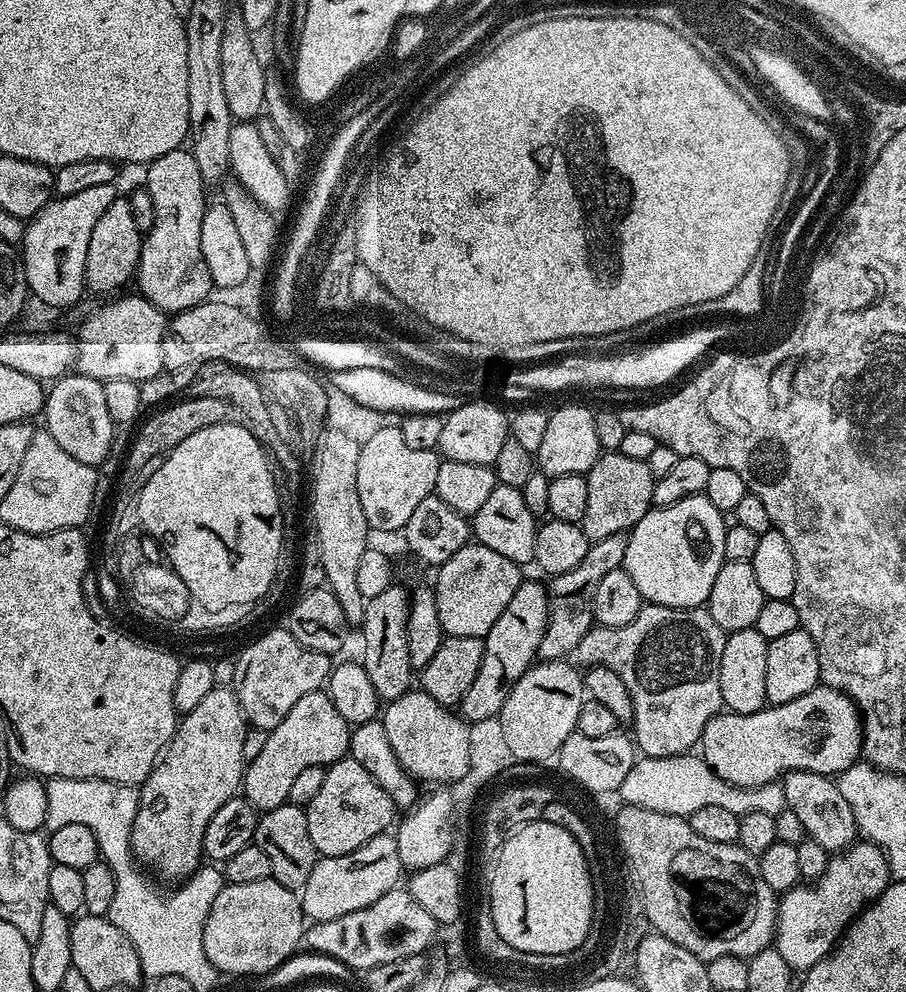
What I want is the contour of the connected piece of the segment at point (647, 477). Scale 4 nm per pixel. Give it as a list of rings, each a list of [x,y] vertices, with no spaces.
[[[601,451],[598,462],[594,462],[594,466],[586,475],[586,514],[581,518],[579,525],[590,542],[610,538],[610,534],[631,532],[632,527],[642,522],[644,515],[654,507],[652,495],[656,477],[652,475],[647,460],[628,458],[620,451]]]

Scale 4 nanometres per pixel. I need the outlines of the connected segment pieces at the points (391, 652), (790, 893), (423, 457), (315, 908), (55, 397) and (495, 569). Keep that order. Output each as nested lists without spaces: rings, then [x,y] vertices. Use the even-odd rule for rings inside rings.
[[[393,582],[375,598],[370,598],[364,605],[364,620],[358,625],[358,632],[364,635],[364,657],[362,663],[370,682],[380,695],[381,701],[396,700],[406,694],[414,684],[414,670],[410,666],[410,649],[406,643],[406,624],[410,618],[409,589],[400,582]]]
[[[857,842],[833,855],[826,870],[814,882],[814,886],[795,886],[779,897],[776,906],[776,935],[774,947],[782,954],[783,961],[797,973],[803,974],[813,968],[826,954],[833,951],[845,928],[885,892],[890,883],[886,854],[878,847],[867,842]]]
[[[383,426],[370,442],[360,445],[358,502],[362,502],[369,529],[396,533],[403,530],[422,498],[435,493],[440,462],[436,452],[412,449],[396,426]]]
[[[392,834],[370,838],[370,842],[358,846],[358,850],[350,850],[350,854],[320,856],[314,870],[310,870],[310,882],[306,882],[306,886],[302,890],[304,915],[309,921],[315,922],[342,918],[342,914],[354,914],[354,910],[362,910],[366,906],[378,902],[378,898],[382,898],[382,894],[397,887],[401,883],[400,872],[402,873],[402,865],[398,858],[398,842],[395,835]]]
[[[79,374],[61,376],[47,389],[43,420],[43,427],[50,438],[54,438],[54,442],[58,442],[58,446],[62,446],[66,454],[78,458],[78,462],[100,466],[112,448],[114,425],[110,410],[106,410],[106,390],[103,383],[94,378]]]
[[[470,542],[454,554],[445,564],[439,565],[434,583],[436,605],[438,606],[438,622],[442,622],[445,636],[478,636],[484,638],[494,626],[494,622],[506,610],[510,598],[514,598],[514,590],[522,582],[521,565],[510,562],[510,558],[502,558],[490,546]]]

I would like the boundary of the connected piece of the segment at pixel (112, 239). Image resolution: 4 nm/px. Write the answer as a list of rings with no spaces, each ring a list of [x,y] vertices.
[[[124,194],[117,195],[116,200],[114,202],[110,202],[110,206],[106,206],[106,210],[102,213],[102,218],[98,218],[98,223],[94,225],[94,231],[90,233],[90,246],[86,250],[86,274],[84,275],[84,283],[87,291],[89,293],[119,293],[121,291],[119,288],[122,287],[127,280],[129,283],[129,281],[135,277],[136,266],[140,261],[141,239],[142,233],[138,230],[138,225],[134,222],[134,214],[130,211],[128,196]]]

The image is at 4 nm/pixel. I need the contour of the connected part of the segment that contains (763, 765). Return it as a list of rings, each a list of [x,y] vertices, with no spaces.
[[[817,686],[802,694],[802,698],[794,698],[794,702],[766,706],[754,714],[722,710],[710,718],[710,722],[706,722],[698,748],[718,778],[743,788],[771,784],[779,781],[786,772],[817,772],[835,777],[861,759],[862,717],[856,710],[856,703],[844,692],[839,692],[837,688]]]

